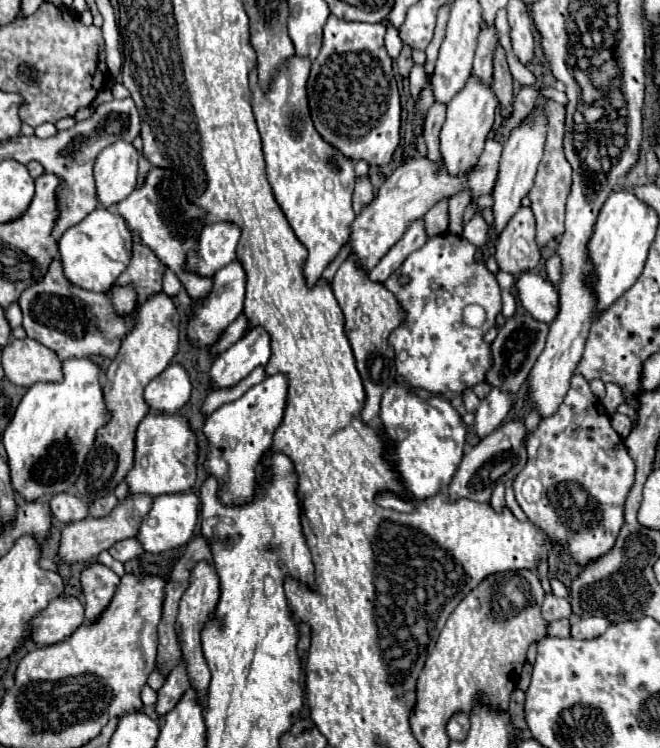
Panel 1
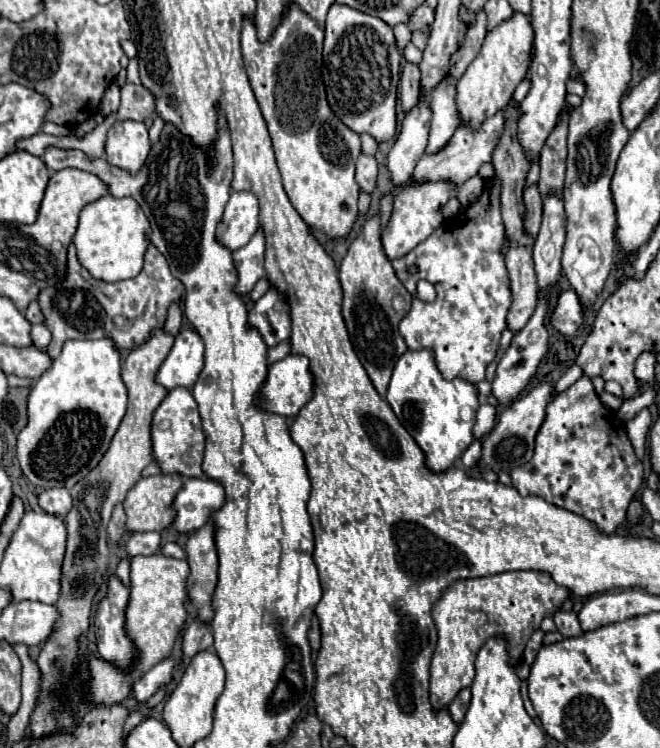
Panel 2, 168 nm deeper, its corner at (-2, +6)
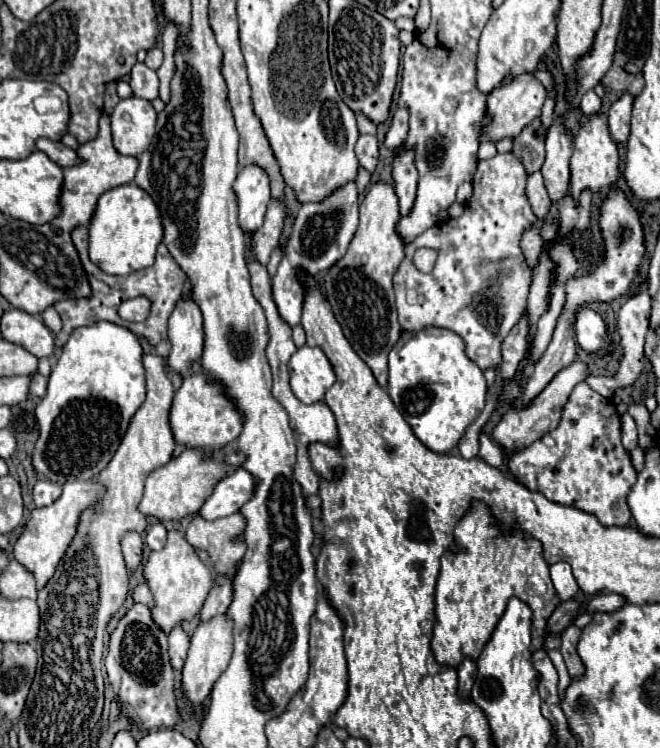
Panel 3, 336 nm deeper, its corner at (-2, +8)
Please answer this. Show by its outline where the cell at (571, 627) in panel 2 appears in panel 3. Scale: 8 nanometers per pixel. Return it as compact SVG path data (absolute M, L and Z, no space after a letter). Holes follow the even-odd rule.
M569 625L563 633L561 633L561 653L563 653L563 659L565 659L565 665L569 669L569 675L571 677L577 677L583 673L583 665L579 661L579 655L577 655L577 643L579 643L579 635L581 635L581 629L577 625Z

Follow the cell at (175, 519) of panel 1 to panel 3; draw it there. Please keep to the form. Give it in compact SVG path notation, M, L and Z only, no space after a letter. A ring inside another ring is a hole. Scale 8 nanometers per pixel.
M237 469L229 473L219 483L215 483L211 495L201 505L199 515L211 521L237 513L239 507L251 497L253 487L255 487L255 479L245 469Z

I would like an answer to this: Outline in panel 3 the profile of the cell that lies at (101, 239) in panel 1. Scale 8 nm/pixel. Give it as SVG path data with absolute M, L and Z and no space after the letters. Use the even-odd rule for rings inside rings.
M135 183L103 193L89 223L89 259L107 275L131 275L155 263L157 245L163 239L159 211L151 197Z

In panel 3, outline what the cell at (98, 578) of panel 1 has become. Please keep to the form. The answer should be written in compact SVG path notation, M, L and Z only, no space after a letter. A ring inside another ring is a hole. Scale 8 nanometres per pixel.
M133 603L133 607L119 619L109 639L109 653L105 669L111 683L117 683L117 699L121 709L131 719L141 719L145 729L173 727L179 721L177 701L173 693L175 671L167 657L167 635L151 621L147 605Z

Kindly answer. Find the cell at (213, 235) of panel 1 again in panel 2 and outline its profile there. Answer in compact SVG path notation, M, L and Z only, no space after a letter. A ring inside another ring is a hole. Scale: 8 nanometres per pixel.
M233 191L227 205L223 223L217 237L231 251L249 243L259 229L259 201L251 191Z

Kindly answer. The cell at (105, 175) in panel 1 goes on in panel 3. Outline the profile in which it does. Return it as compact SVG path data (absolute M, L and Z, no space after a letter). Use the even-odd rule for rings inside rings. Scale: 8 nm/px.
M129 97L121 99L111 113L111 133L117 153L137 157L147 151L147 145L155 133L157 113L149 101Z

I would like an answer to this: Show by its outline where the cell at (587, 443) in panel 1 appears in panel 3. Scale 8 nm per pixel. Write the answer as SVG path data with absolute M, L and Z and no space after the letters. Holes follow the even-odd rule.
M587 383L575 385L575 389L571 391L569 399L563 407L561 421L553 431L549 431L539 441L535 441L531 447L527 447L525 451L521 451L509 459L509 471L519 483L523 483L529 489L541 491L549 501L555 501L559 505L571 505L585 513L593 513L607 527L611 527L611 525L625 527L631 521L627 495L637 481L637 471L631 465L629 451L625 451L625 447L621 443L619 413L615 409L613 401L595 393Z

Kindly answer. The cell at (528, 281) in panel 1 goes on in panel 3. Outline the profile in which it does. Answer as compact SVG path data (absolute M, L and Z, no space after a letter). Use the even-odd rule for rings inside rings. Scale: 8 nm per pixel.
M579 307L575 315L575 339L577 345L587 353L599 353L607 341L607 329L601 315L589 307Z

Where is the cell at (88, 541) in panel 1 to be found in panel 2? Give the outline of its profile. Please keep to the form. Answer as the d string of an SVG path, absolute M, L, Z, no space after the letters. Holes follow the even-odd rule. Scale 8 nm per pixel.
M159 473L143 477L125 497L123 507L127 513L129 531L163 531L171 523L171 499L183 487L179 473Z

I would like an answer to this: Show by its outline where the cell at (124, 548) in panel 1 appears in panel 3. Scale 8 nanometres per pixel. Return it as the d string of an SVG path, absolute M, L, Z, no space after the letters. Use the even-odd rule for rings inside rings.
M155 523L155 525L151 525L151 527L145 531L145 545L147 545L151 551L163 549L165 539L167 539L167 531L165 531L163 523Z

